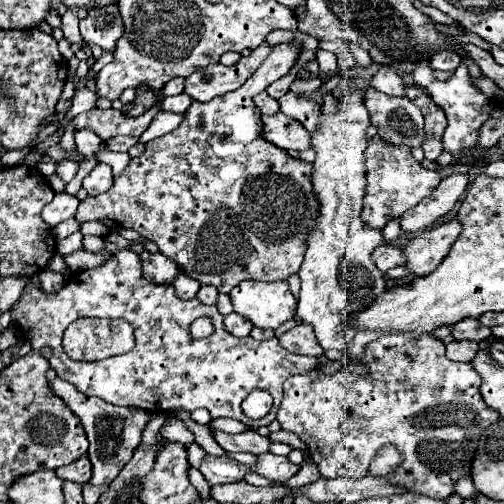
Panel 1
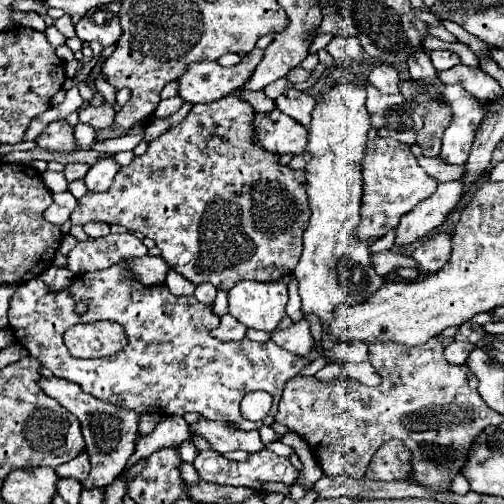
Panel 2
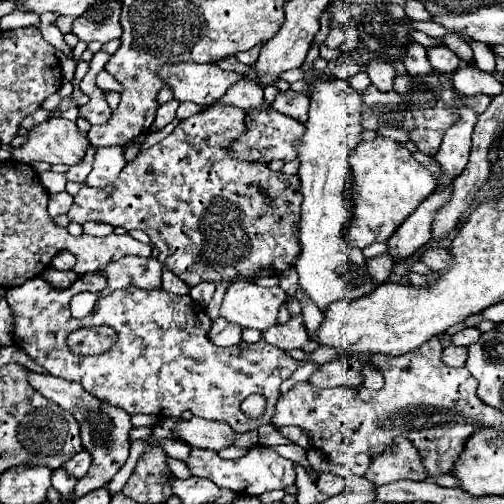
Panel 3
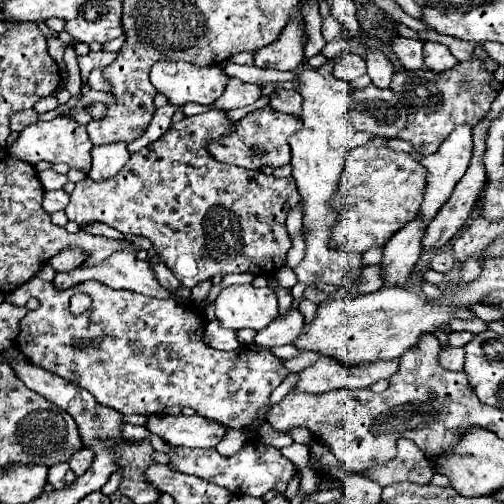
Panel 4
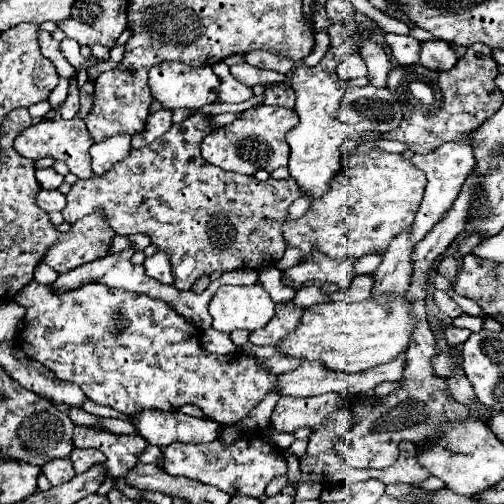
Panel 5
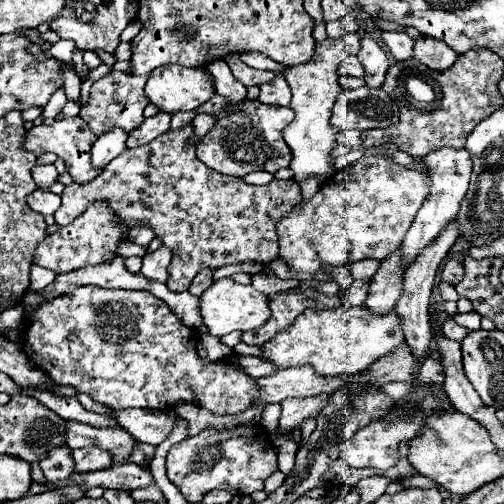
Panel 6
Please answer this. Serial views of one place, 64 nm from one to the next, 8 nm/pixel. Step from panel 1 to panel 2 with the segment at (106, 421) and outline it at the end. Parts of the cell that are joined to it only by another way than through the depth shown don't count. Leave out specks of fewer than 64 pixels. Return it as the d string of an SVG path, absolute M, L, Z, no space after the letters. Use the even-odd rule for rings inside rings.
M56 376L42 378L40 380L40 388L50 398L56 398L82 424L82 436L86 440L86 452L88 452L90 464L92 464L90 476L88 476L88 480L82 482L82 486L84 488L108 486L126 468L126 462L134 454L134 446L136 446L136 440L138 440L140 414L132 412L132 410L126 410L126 408L118 408L118 406L102 402L102 400L96 400L94 396L88 396L86 392L82 392L78 384L62 380L62 378L56 378Z

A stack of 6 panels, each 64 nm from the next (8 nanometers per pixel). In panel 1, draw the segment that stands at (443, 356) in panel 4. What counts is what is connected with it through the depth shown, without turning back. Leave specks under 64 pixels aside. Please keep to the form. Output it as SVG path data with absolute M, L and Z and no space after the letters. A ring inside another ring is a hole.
M460 340L460 342L448 342L446 344L446 356L450 360L458 360L458 362L472 362L476 358L478 352L478 342L472 340Z

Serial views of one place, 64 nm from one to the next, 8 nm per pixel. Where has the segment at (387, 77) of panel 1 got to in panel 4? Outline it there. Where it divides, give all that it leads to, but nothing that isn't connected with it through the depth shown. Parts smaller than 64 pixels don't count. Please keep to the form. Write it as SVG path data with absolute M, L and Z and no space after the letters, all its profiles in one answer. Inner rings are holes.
M368 50L366 66L368 66L368 76L372 78L374 86L378 86L378 88L388 88L390 86L390 78L394 74L394 66L382 52Z

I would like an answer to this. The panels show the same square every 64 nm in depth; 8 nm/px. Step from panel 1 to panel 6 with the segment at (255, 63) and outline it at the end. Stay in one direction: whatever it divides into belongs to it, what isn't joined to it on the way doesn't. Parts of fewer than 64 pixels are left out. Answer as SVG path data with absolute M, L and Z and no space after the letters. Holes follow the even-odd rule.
M166 64L156 70L152 70L148 82L146 82L146 96L152 104L156 104L164 112L180 112L180 110L196 110L204 102L208 102L214 94L214 78L206 68L184 68L180 64Z

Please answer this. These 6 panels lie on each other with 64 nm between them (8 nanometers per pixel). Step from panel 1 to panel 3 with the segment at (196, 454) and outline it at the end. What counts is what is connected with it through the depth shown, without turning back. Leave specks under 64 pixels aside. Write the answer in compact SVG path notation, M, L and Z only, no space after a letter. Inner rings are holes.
M166 440L162 444L162 448L168 452L170 458L176 458L176 460L186 460L192 452L192 446L190 444L184 444L182 440Z

